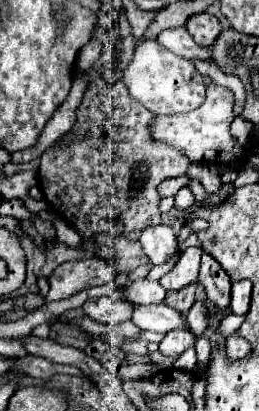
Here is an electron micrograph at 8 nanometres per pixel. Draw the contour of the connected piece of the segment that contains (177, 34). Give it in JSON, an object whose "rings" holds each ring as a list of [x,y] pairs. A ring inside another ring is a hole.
{"rings":[[[173,28],[165,30],[157,38],[161,46],[171,50],[173,54],[187,58],[187,60],[211,60],[211,50],[199,46],[187,32],[187,28]]]}

